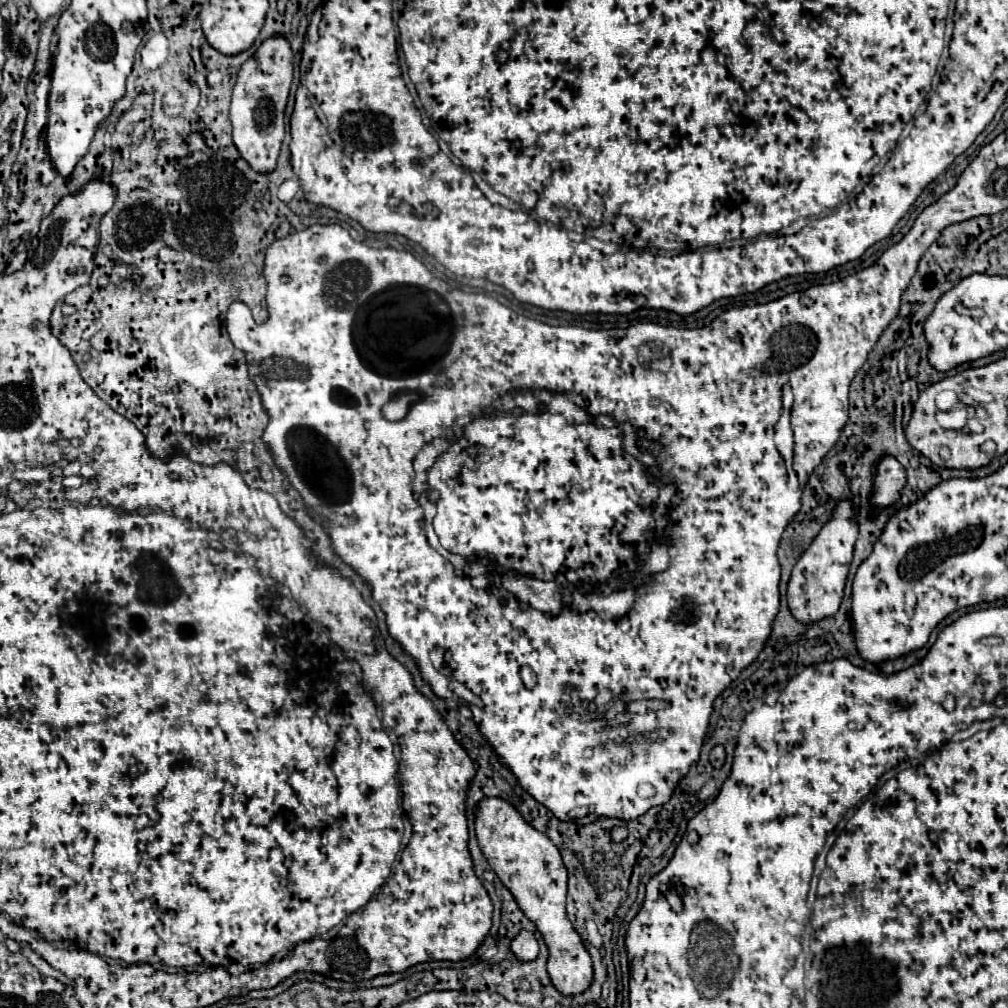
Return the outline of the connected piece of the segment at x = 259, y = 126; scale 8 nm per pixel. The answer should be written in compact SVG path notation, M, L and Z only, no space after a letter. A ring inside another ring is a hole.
M273 36L265 40L255 56L251 56L239 70L237 84L233 88L231 100L231 124L233 124L233 144L237 146L241 158L255 168L255 172L273 172L281 142L285 136L285 104L289 96L289 86L293 80L291 46L285 38Z

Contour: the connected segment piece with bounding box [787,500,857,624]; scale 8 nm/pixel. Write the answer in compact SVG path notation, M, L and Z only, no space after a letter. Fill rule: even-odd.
M851 500L839 502L833 512L833 518L823 526L823 530L817 534L817 538L811 542L811 546L799 558L791 572L791 580L787 586L787 602L791 614L803 624L833 616L839 610L847 570L853 558L853 546L857 540L857 524L853 522L855 514L855 504Z

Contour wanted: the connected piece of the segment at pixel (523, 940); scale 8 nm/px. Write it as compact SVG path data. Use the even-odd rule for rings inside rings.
M523 930L517 934L517 938L511 942L511 950L513 954L523 960L523 962L529 962L529 960L535 960L537 954L539 954L539 942L535 938L533 932L529 930Z

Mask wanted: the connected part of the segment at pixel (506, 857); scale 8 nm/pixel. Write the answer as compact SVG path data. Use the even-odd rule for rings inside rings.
M487 798L479 802L475 832L477 832L481 852L489 862L489 868L509 888L509 892L515 896L525 916L533 920L541 930L545 944L549 946L547 972L555 988L563 994L585 992L593 978L591 956L583 946L581 936L573 930L571 922L567 920L567 912L565 912L567 870L561 862L559 850L545 834L531 828L511 804L499 798ZM535 854L543 854L543 864Z

